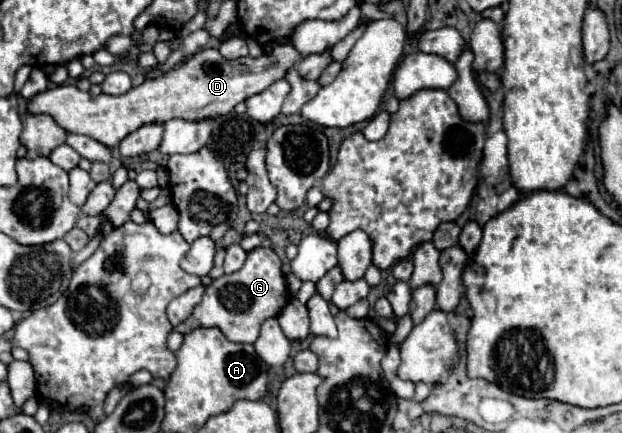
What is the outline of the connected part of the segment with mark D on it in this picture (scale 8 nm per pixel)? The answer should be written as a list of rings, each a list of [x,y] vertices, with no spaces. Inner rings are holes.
[[[289,38],[273,42],[271,52],[257,58],[247,56],[239,60],[227,60],[219,54],[219,50],[205,48],[191,56],[187,62],[181,62],[173,70],[161,74],[159,78],[145,80],[141,86],[131,88],[129,92],[119,96],[91,96],[89,92],[83,92],[73,84],[49,88],[41,94],[35,94],[27,102],[27,114],[49,114],[67,132],[85,134],[105,146],[117,146],[129,132],[149,122],[167,122],[171,118],[201,120],[223,116],[231,112],[235,104],[269,88],[273,82],[277,82],[277,78],[285,78],[285,74],[297,60],[301,60],[301,54]],[[237,62],[247,64],[247,70],[235,70],[233,66]]]

